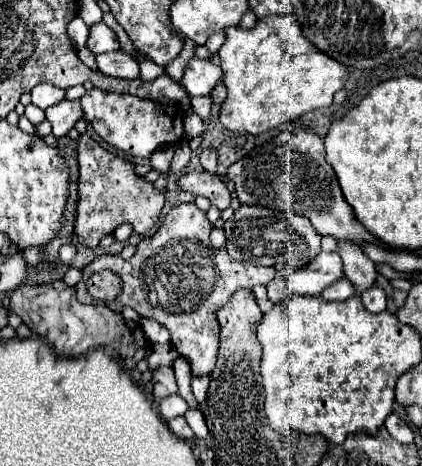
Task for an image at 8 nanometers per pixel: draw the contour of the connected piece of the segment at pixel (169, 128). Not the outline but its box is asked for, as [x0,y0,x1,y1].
[82,89,184,159]

